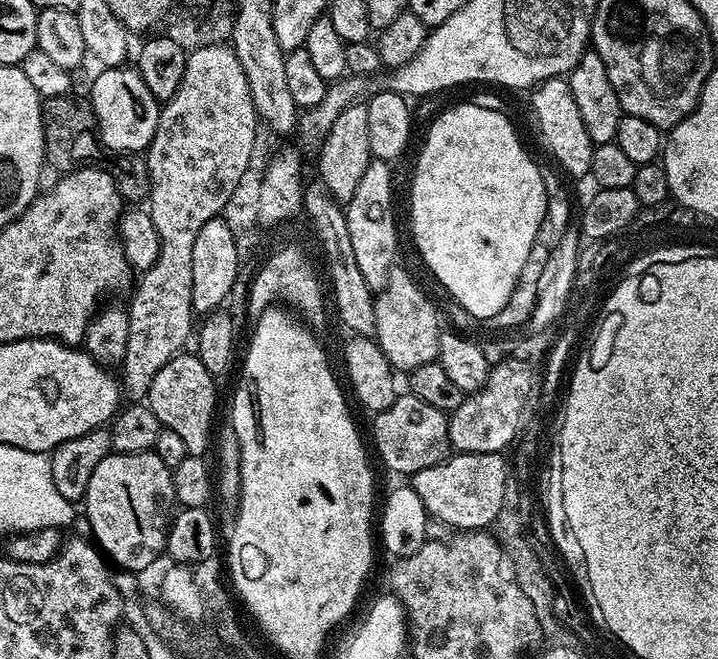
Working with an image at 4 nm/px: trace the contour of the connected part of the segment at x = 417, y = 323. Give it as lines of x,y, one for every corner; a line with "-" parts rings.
393,267
388,281
375,297
373,310
377,330
374,339
393,369
400,371
401,368
401,373
407,374
418,366
433,363
439,357
442,325
427,294
412,281
411,274
400,267

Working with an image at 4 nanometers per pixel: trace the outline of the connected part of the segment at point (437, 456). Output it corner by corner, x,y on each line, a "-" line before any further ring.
400,394
392,405
386,410
375,413
372,424
372,440
376,443
376,452
384,459
384,464
392,472
405,472
411,474
421,472
435,464
441,464
450,455
448,442
448,416
442,410
434,410
422,398
411,394

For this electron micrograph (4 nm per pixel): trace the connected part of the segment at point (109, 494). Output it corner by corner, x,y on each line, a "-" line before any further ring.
155,451
138,454
118,452
102,458
102,462
98,462
98,467
90,474
90,486
84,495
82,507
88,511
88,524
96,535
95,543
102,549
103,555
109,561
117,560
132,572
140,572
150,567
165,551
166,533
170,527
168,507
173,507
175,499
172,469
164,465

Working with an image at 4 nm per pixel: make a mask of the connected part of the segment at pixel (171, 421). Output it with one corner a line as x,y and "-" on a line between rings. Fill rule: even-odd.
181,354
170,358
150,386
146,403
158,414
161,428
174,430
182,437
182,443
190,456
204,456
208,439
212,436
212,419
216,416
216,380
214,372
203,366
196,354

